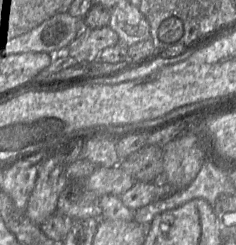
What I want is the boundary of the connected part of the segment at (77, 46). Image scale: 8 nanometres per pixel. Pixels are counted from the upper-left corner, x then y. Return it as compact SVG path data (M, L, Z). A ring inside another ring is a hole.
M109 26L97 29L83 28L78 37L67 48L49 54L52 61L59 57L71 55L78 60L94 63L105 48L118 43L118 34Z

